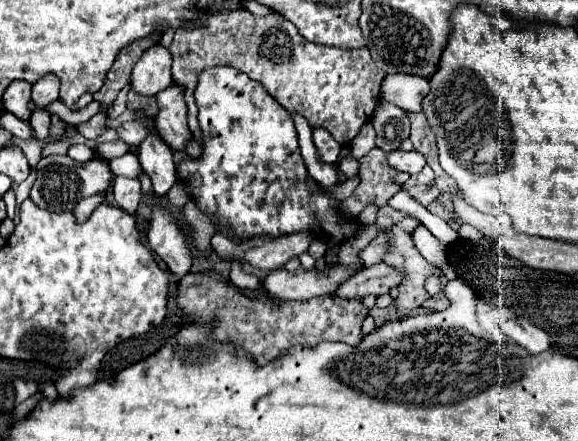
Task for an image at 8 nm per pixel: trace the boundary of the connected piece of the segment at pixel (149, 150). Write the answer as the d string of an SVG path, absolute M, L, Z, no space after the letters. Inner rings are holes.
M134 110L134 120L144 122L148 126L148 138L140 144L138 160L144 168L144 172L152 180L154 194L164 196L176 182L172 148L158 136L154 120L150 116L146 116L142 110Z

